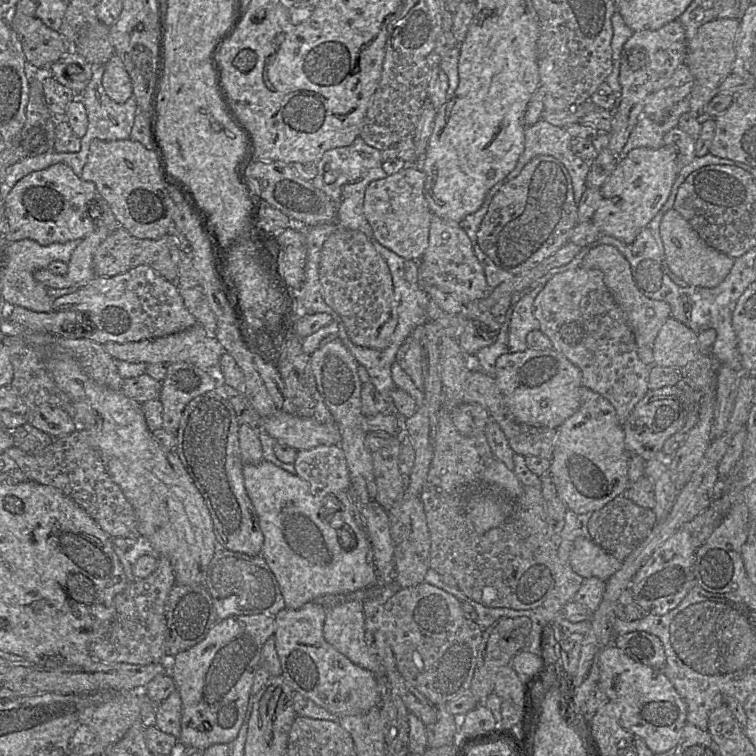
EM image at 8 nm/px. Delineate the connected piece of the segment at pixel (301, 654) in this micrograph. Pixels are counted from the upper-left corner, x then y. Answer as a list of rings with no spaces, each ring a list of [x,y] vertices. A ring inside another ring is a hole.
[[[310,601],[297,610],[284,608],[274,616],[273,637],[287,684],[306,699],[336,716],[361,715],[380,704],[380,679],[352,663],[323,637],[327,607]]]

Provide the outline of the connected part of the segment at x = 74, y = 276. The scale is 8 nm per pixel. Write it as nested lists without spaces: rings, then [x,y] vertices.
[[[96,227],[92,233],[80,240],[67,262],[68,270],[65,275],[72,282],[72,286],[81,287],[95,277],[92,266],[93,255],[110,233],[107,227]]]

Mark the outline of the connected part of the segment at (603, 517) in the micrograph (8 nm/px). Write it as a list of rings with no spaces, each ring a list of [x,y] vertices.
[[[623,494],[615,497],[600,510],[593,512],[587,528],[593,542],[623,562],[648,536],[656,523],[656,516],[652,509],[638,506]]]

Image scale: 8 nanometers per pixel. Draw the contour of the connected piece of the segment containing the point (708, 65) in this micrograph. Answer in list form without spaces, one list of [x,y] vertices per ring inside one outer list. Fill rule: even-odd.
[[[716,18],[700,26],[696,35],[688,42],[685,64],[694,76],[694,86],[688,96],[688,114],[699,120],[704,116],[705,106],[718,94],[719,85],[732,73],[739,21],[736,18]]]

